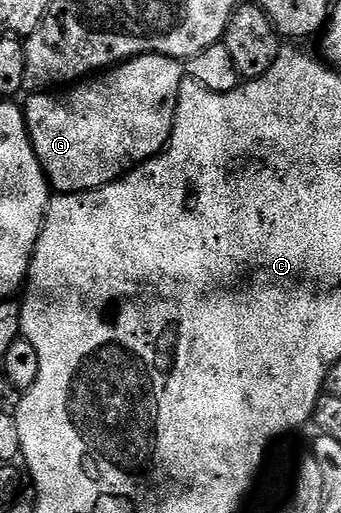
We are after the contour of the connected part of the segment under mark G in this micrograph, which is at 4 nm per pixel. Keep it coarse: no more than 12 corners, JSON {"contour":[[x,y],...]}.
{"contour":[[138,55],[22,103],[60,193],[95,191],[172,135],[181,60]]}

